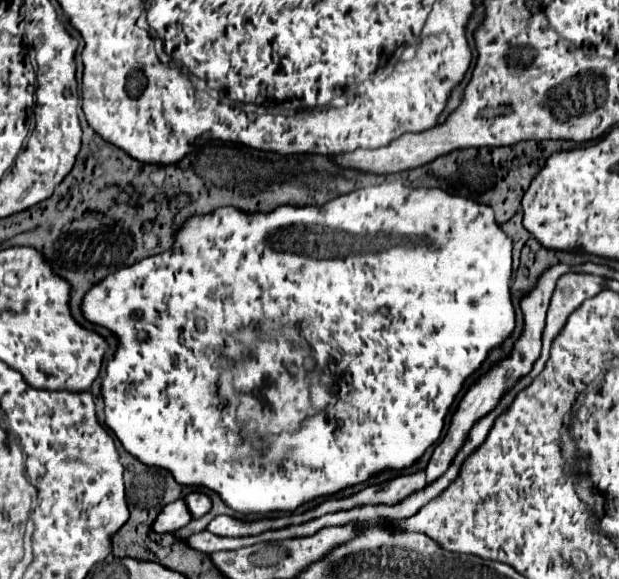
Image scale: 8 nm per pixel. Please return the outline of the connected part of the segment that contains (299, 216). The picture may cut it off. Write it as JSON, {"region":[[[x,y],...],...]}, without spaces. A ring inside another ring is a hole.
{"region":[[[394,181],[394,183],[382,183],[382,185],[374,185],[374,187],[364,187],[364,189],[358,189],[358,191],[352,191],[352,193],[348,193],[348,195],[342,195],[342,197],[338,197],[338,199],[334,199],[332,203],[326,203],[324,207],[290,207],[290,205],[286,205],[286,207],[278,207],[274,213],[270,213],[270,215],[242,215],[242,211],[238,211],[238,209],[234,209],[234,207],[222,207],[222,211],[214,211],[214,215],[202,215],[202,219],[190,219],[190,223],[186,223],[186,227],[182,227],[180,229],[180,233],[178,233],[178,239],[176,239],[176,243],[174,243],[174,247],[172,247],[172,251],[166,251],[166,253],[160,253],[160,255],[154,255],[154,257],[146,257],[144,261],[140,261],[140,263],[134,263],[134,265],[130,265],[130,267],[126,267],[126,269],[122,269],[122,271],[116,271],[114,275],[108,275],[106,277],[106,281],[102,281],[102,283],[98,283],[98,287],[94,287],[88,295],[86,295],[86,299],[82,301],[82,311],[84,311],[84,317],[88,319],[88,321],[92,321],[92,323],[96,323],[96,325],[102,325],[102,327],[106,327],[106,329],[110,329],[110,331],[114,331],[116,335],[118,335],[118,339],[120,339],[120,345],[118,345],[118,349],[116,349],[116,355],[114,355],[114,359],[108,363],[108,367],[106,367],[106,377],[104,377],[104,381],[102,381],[102,395],[104,395],[104,403],[106,403],[106,407],[104,407],[104,413],[106,413],[106,425],[116,433],[116,437],[120,439],[120,443],[124,445],[124,449],[128,451],[128,453],[132,453],[134,457],[138,457],[142,463],[146,463],[146,465],[158,465],[158,467],[164,467],[164,469],[168,469],[172,475],[174,475],[174,479],[178,481],[178,483],[182,483],[182,485],[204,485],[204,487],[208,487],[208,489],[212,489],[212,491],[216,491],[222,499],[224,499],[224,503],[226,505],[230,505],[234,511],[238,511],[238,513],[268,513],[268,511],[288,511],[288,513],[292,513],[296,507],[300,507],[302,503],[308,503],[308,501],[312,501],[312,499],[316,499],[316,497],[322,497],[322,495],[334,495],[336,491],[340,491],[340,489],[344,489],[344,487],[350,487],[350,485],[356,485],[356,483],[362,483],[362,481],[366,481],[370,475],[374,475],[374,473],[378,473],[378,471],[382,471],[382,469],[404,469],[404,467],[410,467],[418,457],[422,457],[422,453],[440,437],[440,433],[442,433],[442,425],[444,425],[444,415],[448,413],[448,407],[452,405],[452,401],[454,401],[454,397],[458,395],[458,391],[462,389],[462,385],[464,385],[464,381],[482,365],[482,361],[486,359],[486,355],[488,355],[488,351],[492,349],[492,347],[496,347],[496,345],[500,345],[510,333],[512,333],[512,329],[514,329],[514,307],[512,307],[512,301],[510,301],[510,275],[512,275],[512,241],[510,241],[510,237],[496,225],[496,221],[494,221],[494,213],[490,211],[490,207],[482,207],[480,203],[474,203],[474,201],[470,201],[470,199],[466,199],[466,197],[458,197],[458,195],[450,195],[450,193],[442,193],[442,189],[408,189],[408,187],[404,187],[402,183],[398,183],[398,181]],[[286,323],[292,323],[294,327],[296,327],[296,331],[312,345],[312,349],[314,349],[314,353],[318,355],[318,353],[326,353],[328,355],[328,365],[332,365],[332,369],[336,371],[336,375],[338,375],[338,381],[336,381],[336,385],[328,385],[328,383],[324,383],[324,381],[318,381],[318,383],[312,383],[312,387],[310,387],[310,393],[316,393],[318,397],[326,397],[326,405],[324,405],[324,411],[326,411],[326,421],[332,425],[332,443],[330,445],[318,445],[318,449],[314,447],[314,451],[296,451],[296,455],[292,455],[290,459],[286,459],[286,461],[280,461],[280,463],[268,463],[268,465],[262,465],[262,461],[264,461],[264,457],[266,457],[266,453],[268,453],[268,445],[269,447],[273,445],[274,440],[282,433],[294,433],[298,427],[300,427],[300,421],[306,417],[306,415],[310,415],[310,399],[308,399],[308,379],[306,379],[306,373],[310,373],[314,367],[314,359],[308,355],[308,353],[294,353],[294,351],[290,351],[288,349],[288,345],[286,345],[286,341],[278,341],[278,343],[274,343],[274,341],[268,341],[268,339],[262,339],[258,345],[256,345],[256,349],[254,349],[254,355],[252,355],[252,359],[248,359],[240,369],[236,369],[236,389],[242,389],[244,391],[244,399],[242,399],[242,405],[240,405],[240,417],[242,419],[248,419],[248,426],[242,430],[243,437],[248,437],[252,439],[253,442],[255,440],[260,439],[263,443],[254,443],[254,447],[252,447],[252,451],[248,453],[248,461],[234,461],[234,455],[236,455],[236,451],[238,451],[238,447],[240,445],[236,445],[236,441],[244,441],[240,435],[236,435],[234,431],[230,431],[224,423],[222,423],[222,417],[226,415],[226,401],[222,401],[220,397],[218,397],[218,377],[220,377],[220,369],[226,369],[226,367],[230,367],[230,359],[228,357],[224,357],[224,355],[220,355],[220,349],[224,347],[224,337],[226,337],[226,333],[228,331],[242,331],[244,327],[250,327],[250,325],[254,325],[258,331],[262,331],[262,329],[282,329],[282,325],[286,325]]]}

